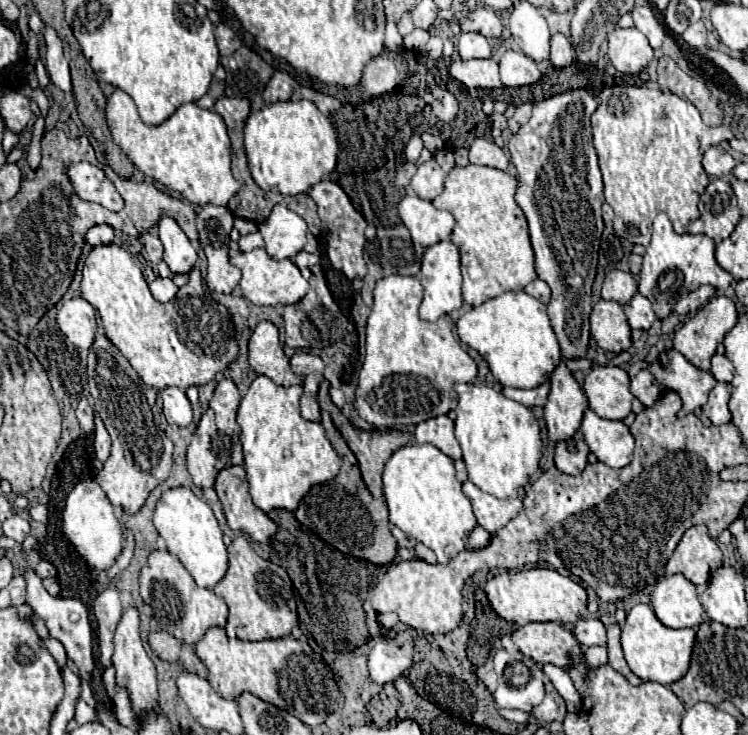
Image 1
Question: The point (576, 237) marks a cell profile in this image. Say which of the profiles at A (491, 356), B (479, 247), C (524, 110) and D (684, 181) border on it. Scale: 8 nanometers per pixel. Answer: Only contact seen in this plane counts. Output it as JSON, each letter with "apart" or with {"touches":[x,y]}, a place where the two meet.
{"A":{"touches":[553,331]},"B":{"touches":[527,227]},"C":{"touches":[526,122]},"D":{"touches":[595,149]}}

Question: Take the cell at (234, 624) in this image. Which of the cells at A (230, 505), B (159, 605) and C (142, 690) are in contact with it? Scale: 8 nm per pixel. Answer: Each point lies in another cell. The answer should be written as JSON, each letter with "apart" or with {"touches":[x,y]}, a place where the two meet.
{"A":{"touches":[244,535]},"B":{"touches":[221,598]},"C":"apart"}

